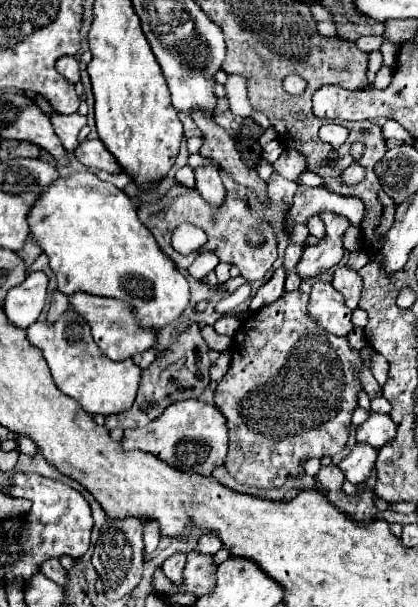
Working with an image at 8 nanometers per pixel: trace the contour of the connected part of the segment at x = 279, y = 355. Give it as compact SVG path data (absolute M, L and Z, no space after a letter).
M285 291L281 299L277 299L271 305L261 307L259 311L253 311L237 329L237 333L233 335L233 343L229 347L231 351L231 365L229 371L225 373L225 377L219 381L217 385L217 393L215 393L215 405L221 409L221 413L227 419L227 427L229 427L229 455L225 461L225 467L229 469L229 473L239 481L239 483L247 483L251 487L281 487L289 475L301 475L303 471L303 463L307 459L321 459L325 455L335 455L339 453L345 443L347 443L347 433L349 433L349 423L351 423L351 413L357 407L357 393L361 391L361 383L359 383L359 369L361 369L361 359L359 359L359 351L353 351L349 347L347 337L337 337L331 333L325 333L325 329L317 327L311 317L307 315L307 301L309 295L303 291Z

